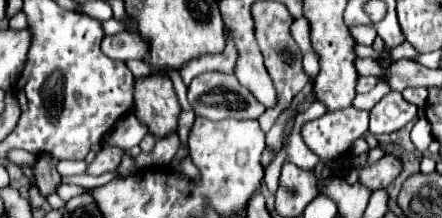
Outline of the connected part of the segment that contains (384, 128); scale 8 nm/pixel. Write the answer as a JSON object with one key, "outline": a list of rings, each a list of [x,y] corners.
{"outline":[[[391,92],[381,98],[369,112],[369,132],[371,134],[391,134],[403,128],[407,122],[418,117],[419,108],[403,100],[399,92]]]}

